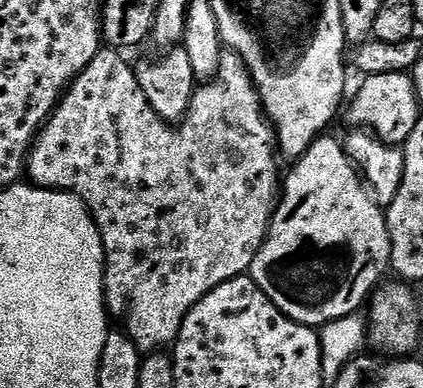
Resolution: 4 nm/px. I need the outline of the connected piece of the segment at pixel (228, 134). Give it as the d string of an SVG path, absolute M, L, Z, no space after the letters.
M99 51L92 63L88 63L88 67L84 67L84 71L74 80L74 84L62 94L62 100L58 102L45 125L39 129L34 144L30 147L28 177L37 188L74 193L85 203L90 217L96 223L98 234L102 237L104 296L109 316L123 317L126 320L124 332L132 339L139 353L154 355L165 350L162 349L165 345L166 348L173 346L178 340L178 332L188 311L192 311L192 307L196 307L196 303L200 303L200 299L204 299L208 291L220 287L220 283L228 279L243 276L249 270L264 243L266 233L270 229L270 218L273 217L276 208L276 198L280 193L279 158L276 156L276 134L263 110L262 100L254 88L254 81L246 71L246 64L236 53L223 52L214 80L199 84L195 88L194 97L190 100L190 112L182 118L180 127L175 127L171 122L163 121L160 115L156 115L140 87L135 66L130 66L122 57L125 56L118 51Z

